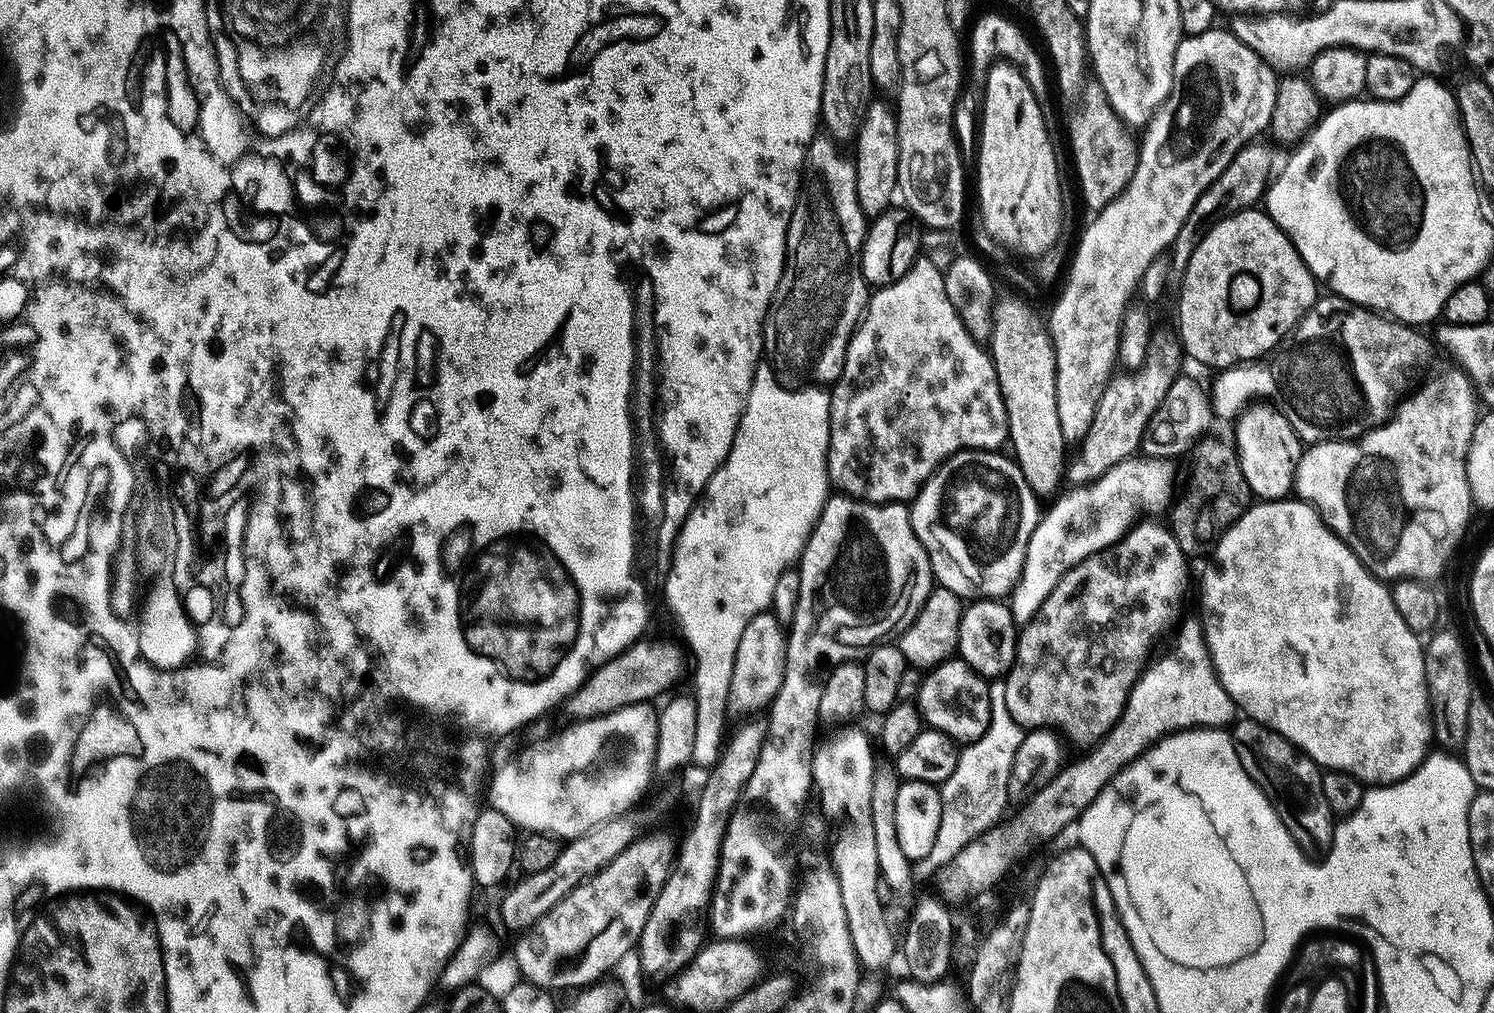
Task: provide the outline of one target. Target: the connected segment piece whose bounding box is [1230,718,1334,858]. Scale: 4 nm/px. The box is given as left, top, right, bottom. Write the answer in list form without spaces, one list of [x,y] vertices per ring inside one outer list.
[[[1237,719],[1231,725],[1230,735],[1246,774],[1250,774],[1252,781],[1266,794],[1301,852],[1309,858],[1323,857],[1326,850],[1332,847],[1334,813],[1322,790],[1320,765],[1289,740],[1282,738],[1282,734],[1256,720]]]

